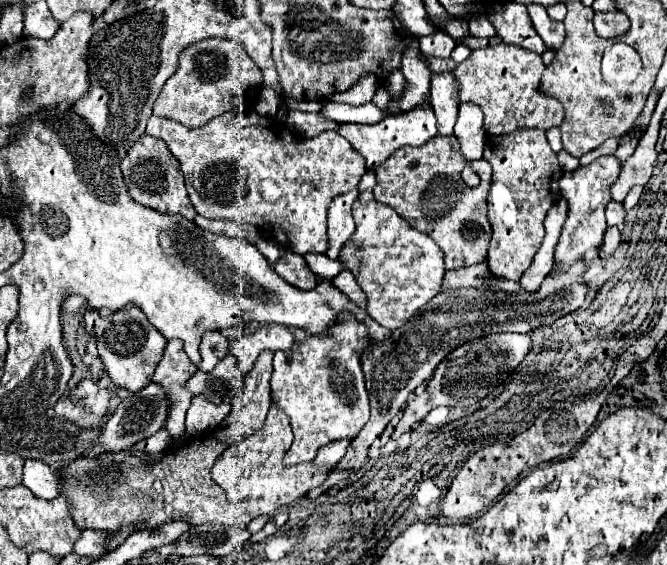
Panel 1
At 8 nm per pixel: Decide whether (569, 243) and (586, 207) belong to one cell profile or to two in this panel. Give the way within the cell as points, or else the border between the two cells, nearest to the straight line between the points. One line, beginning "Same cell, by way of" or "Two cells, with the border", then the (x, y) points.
Same cell, by way of (566, 239), (569, 225)

